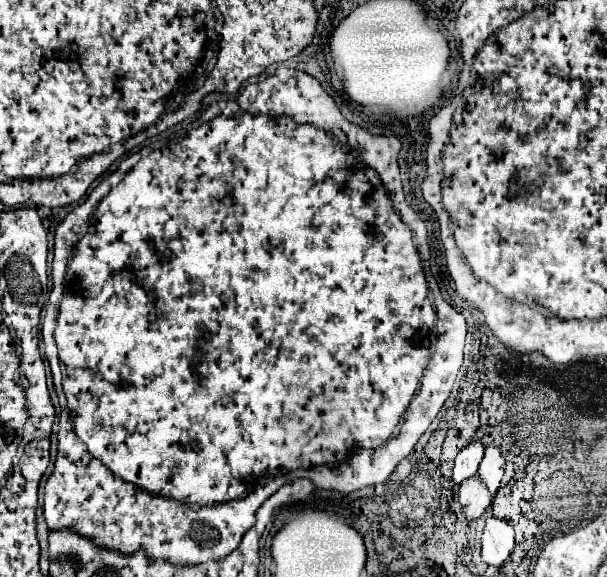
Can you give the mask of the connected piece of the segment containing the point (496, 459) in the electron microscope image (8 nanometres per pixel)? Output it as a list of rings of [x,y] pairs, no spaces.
[[[487,445],[477,473],[487,483],[491,495],[495,495],[497,489],[499,489],[499,481],[503,477],[503,469],[505,469],[505,459],[503,459],[501,449],[497,445]]]

